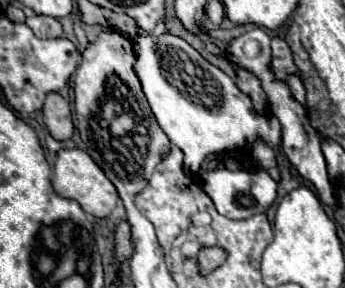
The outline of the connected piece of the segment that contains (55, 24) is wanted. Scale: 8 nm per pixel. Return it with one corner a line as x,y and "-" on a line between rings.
31,16
25,22
37,38
59,38
63,34
63,28
57,18
51,16

